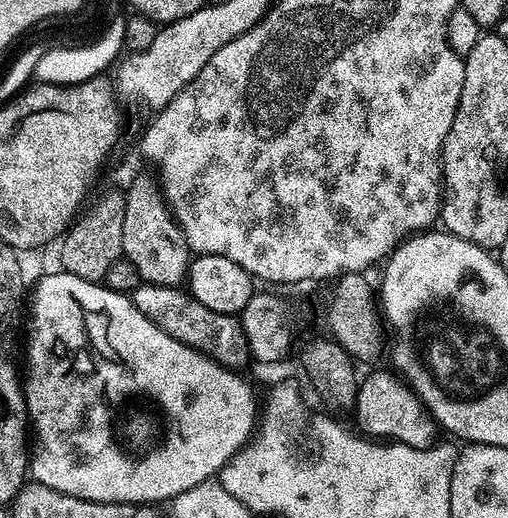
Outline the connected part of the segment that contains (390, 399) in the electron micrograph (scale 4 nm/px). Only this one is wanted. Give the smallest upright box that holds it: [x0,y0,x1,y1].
[352,370,436,448]

